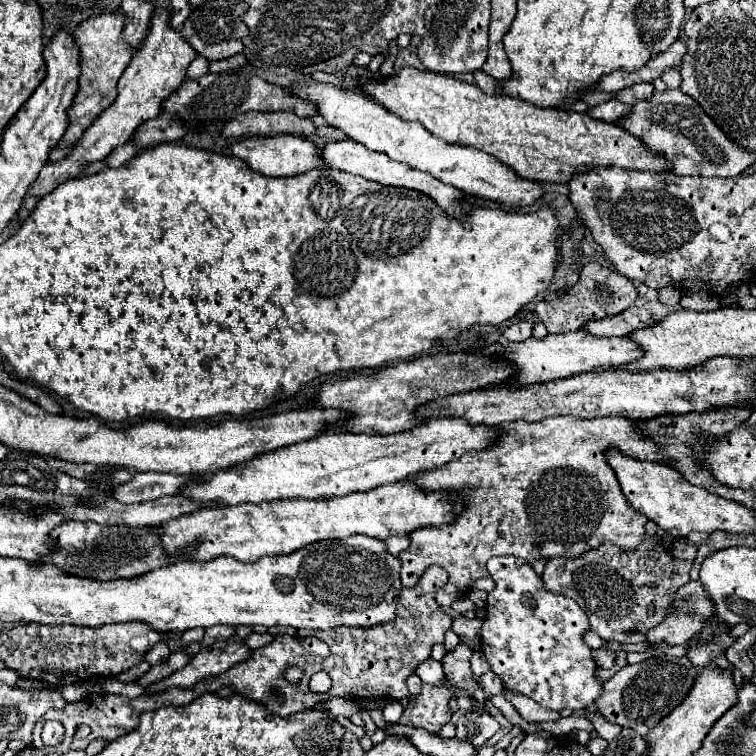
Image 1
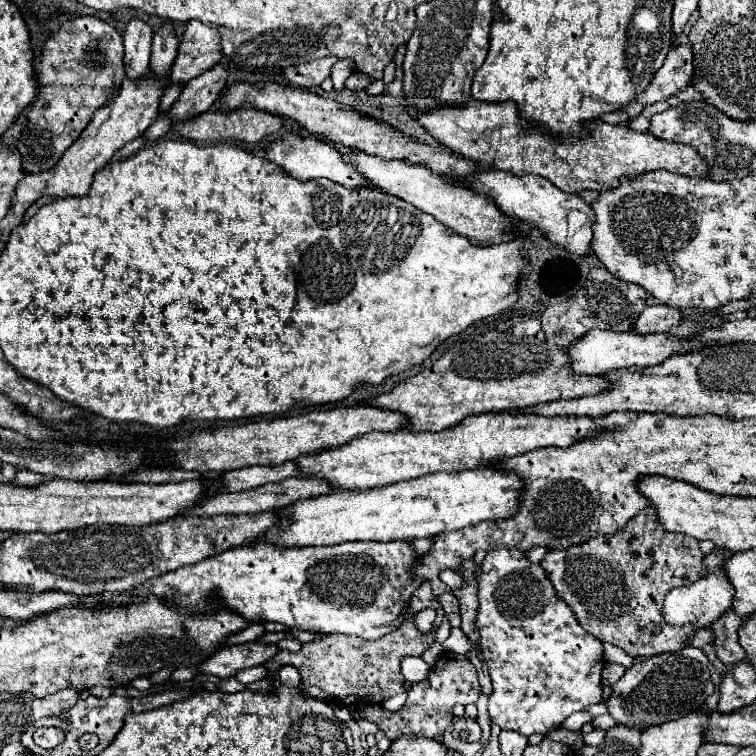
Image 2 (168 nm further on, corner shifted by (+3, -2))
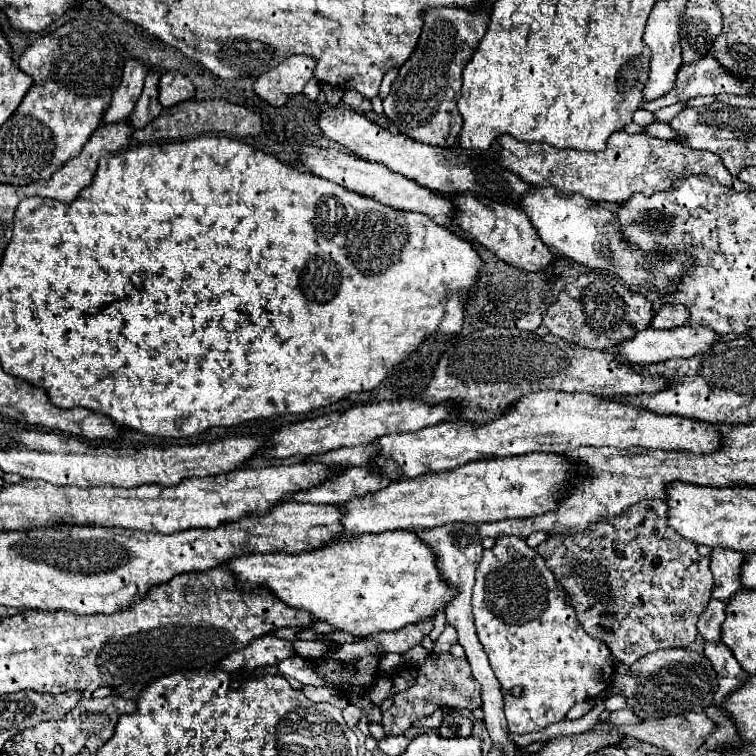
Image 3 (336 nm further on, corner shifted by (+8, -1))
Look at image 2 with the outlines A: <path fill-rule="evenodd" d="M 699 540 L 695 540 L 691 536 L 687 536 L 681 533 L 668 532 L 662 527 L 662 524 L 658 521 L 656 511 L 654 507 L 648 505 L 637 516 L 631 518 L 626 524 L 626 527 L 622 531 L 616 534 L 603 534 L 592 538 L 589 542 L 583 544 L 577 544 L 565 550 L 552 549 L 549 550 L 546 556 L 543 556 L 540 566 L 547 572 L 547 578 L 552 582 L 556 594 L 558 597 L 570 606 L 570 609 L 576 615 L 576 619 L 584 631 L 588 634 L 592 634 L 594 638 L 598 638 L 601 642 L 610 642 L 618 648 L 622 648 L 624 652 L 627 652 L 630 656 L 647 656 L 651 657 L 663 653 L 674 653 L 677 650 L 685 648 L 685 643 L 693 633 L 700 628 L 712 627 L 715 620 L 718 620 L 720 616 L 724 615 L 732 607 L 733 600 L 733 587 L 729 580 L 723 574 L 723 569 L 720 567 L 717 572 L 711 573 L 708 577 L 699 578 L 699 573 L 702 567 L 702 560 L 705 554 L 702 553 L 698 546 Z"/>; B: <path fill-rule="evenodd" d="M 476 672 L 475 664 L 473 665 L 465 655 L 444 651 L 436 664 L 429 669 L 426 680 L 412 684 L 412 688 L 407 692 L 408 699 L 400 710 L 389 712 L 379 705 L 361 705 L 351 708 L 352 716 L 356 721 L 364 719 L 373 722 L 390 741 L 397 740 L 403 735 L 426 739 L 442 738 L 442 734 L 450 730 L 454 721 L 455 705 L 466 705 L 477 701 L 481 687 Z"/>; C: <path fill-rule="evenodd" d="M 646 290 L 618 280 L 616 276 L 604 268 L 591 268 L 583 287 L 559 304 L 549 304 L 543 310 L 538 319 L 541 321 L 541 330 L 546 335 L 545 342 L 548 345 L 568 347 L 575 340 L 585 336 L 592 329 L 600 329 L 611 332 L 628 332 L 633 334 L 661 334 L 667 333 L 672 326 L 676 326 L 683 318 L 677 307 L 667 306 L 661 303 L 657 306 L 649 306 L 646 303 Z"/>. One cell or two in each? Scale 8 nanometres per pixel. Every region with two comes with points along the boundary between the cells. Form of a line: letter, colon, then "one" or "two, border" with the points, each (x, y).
A: two, border (699, 578), (671, 589), (663, 597), (660, 610), (669, 625), (689, 625), (695, 630)
B: one
C: two, border (646, 304), (631, 324), (631, 330)

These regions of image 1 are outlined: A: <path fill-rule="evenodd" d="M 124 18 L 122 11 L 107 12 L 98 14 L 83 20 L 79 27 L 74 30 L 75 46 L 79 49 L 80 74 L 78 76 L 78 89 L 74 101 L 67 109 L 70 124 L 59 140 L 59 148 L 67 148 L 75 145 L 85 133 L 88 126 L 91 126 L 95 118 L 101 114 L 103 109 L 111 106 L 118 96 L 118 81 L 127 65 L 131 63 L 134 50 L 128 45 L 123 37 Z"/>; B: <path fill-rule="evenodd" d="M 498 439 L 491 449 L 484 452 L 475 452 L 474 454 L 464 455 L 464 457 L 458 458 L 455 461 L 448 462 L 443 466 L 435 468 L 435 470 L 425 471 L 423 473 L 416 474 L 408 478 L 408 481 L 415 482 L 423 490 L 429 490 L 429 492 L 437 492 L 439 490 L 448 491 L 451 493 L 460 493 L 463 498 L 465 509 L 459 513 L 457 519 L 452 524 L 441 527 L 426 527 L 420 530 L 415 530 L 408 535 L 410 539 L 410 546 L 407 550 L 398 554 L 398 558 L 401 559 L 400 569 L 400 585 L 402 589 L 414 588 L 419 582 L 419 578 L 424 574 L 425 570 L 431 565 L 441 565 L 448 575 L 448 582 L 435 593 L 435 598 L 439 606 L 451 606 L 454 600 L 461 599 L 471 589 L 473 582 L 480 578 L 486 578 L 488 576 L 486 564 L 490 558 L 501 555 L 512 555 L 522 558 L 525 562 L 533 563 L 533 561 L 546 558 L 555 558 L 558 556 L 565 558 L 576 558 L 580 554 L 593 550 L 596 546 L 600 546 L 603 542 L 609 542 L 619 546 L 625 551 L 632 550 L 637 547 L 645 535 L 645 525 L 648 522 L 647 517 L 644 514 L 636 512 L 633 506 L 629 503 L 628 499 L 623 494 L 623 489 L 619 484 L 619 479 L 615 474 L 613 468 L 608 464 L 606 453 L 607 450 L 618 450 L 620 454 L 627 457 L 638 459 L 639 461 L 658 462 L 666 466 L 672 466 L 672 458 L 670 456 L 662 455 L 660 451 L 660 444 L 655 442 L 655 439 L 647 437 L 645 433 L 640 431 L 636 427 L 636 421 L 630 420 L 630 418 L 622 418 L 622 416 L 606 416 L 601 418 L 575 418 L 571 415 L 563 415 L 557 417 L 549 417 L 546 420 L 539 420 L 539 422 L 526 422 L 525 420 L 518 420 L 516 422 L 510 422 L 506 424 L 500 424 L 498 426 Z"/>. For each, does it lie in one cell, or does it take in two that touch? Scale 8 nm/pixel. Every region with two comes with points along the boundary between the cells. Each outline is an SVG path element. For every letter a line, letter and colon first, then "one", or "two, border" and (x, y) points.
A: one
B: one

